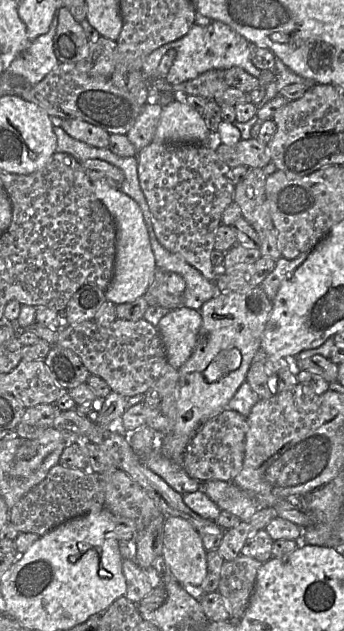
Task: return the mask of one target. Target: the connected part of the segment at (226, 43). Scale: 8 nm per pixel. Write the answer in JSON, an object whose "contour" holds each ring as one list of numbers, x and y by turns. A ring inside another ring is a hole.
{"contour":[[212,21,207,26,195,23,185,36,159,47,146,57,143,71,150,85,153,80,163,79,158,73,158,66,170,50,176,51,176,58,164,80,171,86,186,83,213,69,227,70,231,67,240,67,255,78,259,78,262,72,250,59,249,42,225,23]]}

